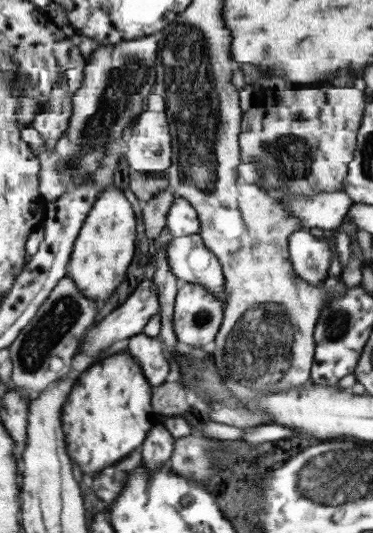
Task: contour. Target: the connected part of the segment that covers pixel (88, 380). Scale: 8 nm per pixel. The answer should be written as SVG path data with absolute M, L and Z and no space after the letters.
M112 354L80 374L80 384L64 404L62 420L67 451L90 478L138 448L158 416L150 408L150 386L130 354Z

